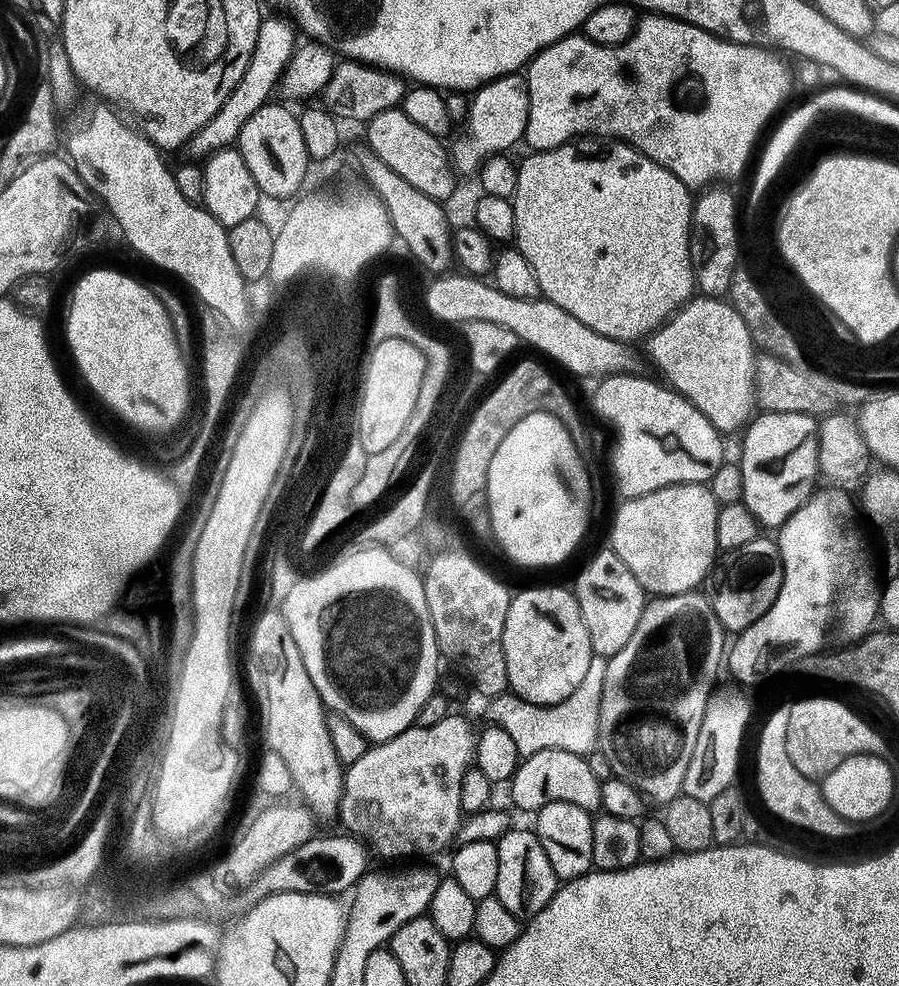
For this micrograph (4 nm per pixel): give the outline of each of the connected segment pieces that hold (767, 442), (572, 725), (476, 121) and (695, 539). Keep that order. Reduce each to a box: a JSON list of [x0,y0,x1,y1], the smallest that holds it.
[[738,411,822,530],[483,653,607,758],[450,73,529,175],[610,484,720,596]]

